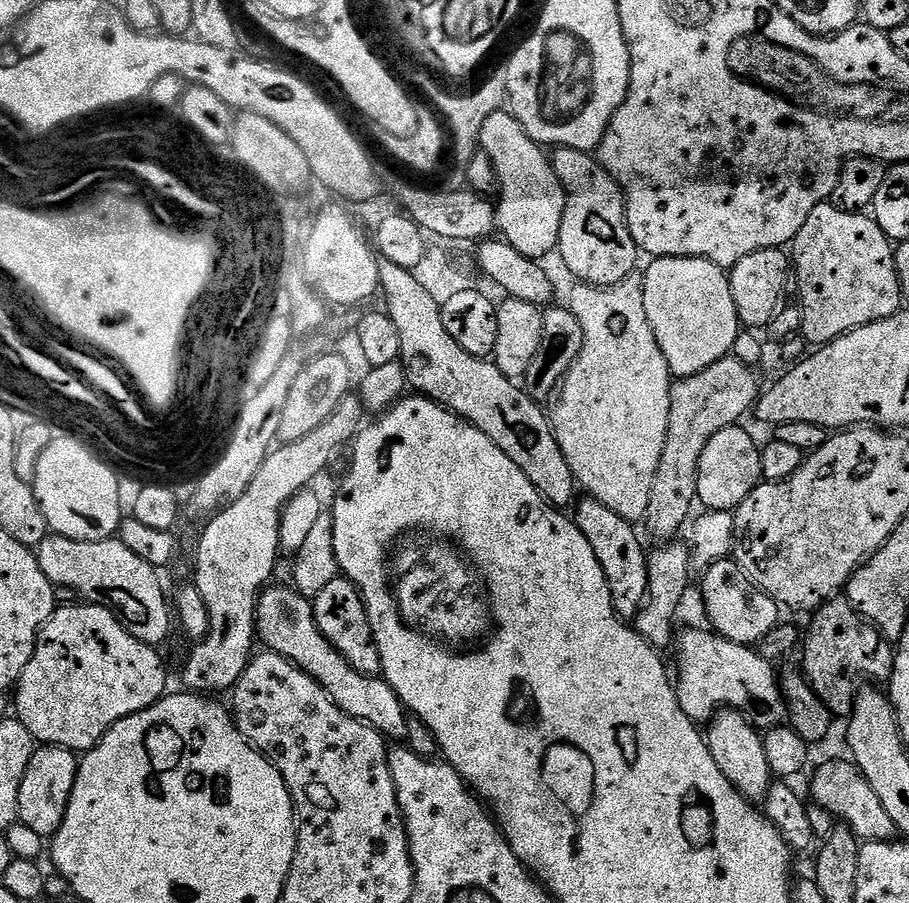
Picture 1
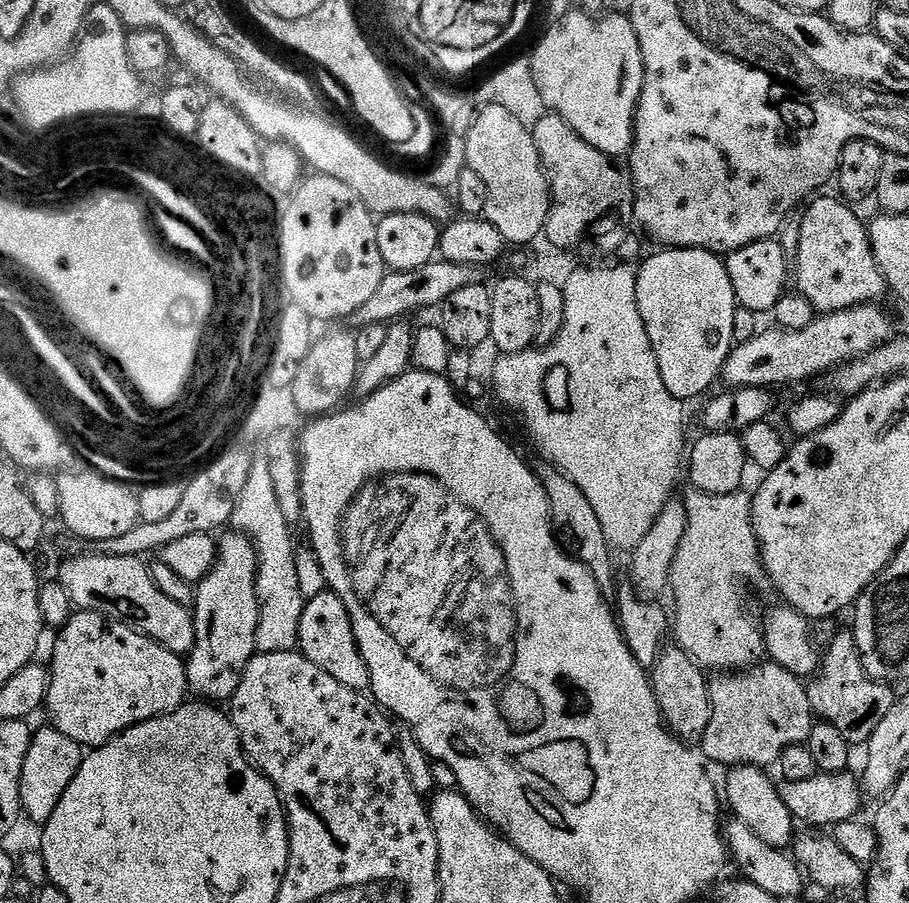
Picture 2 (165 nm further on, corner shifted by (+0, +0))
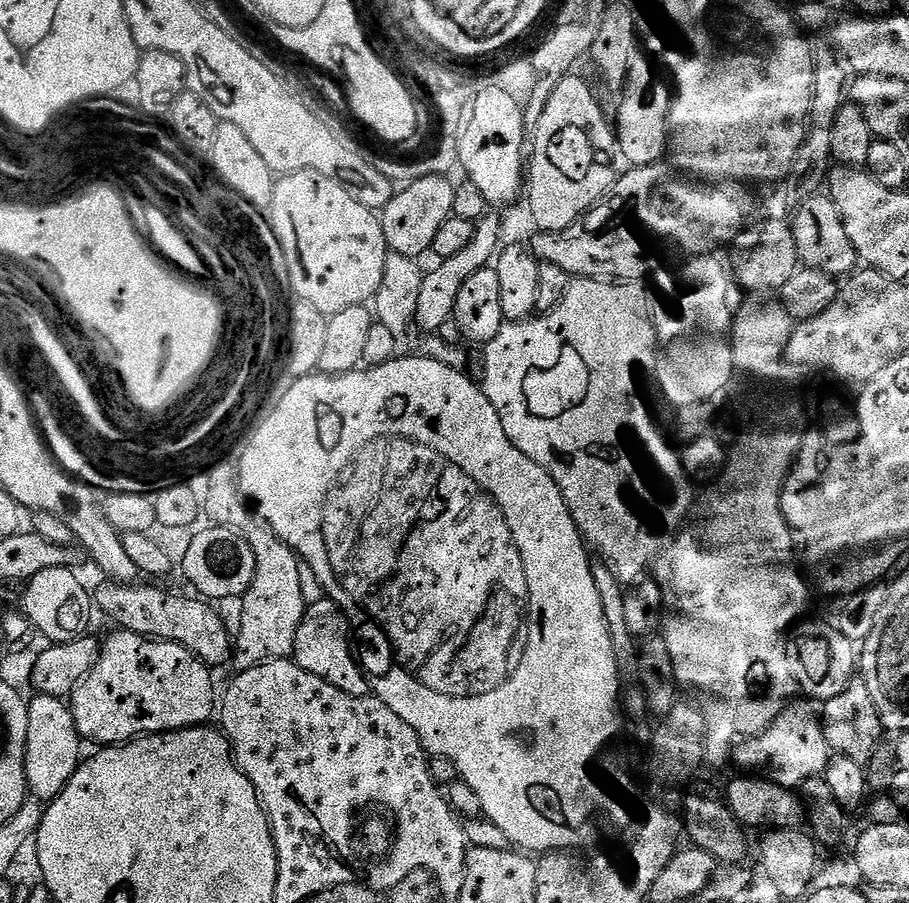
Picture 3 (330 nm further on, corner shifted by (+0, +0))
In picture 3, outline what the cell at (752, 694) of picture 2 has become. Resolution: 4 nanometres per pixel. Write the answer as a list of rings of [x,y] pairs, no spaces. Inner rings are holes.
[[[789,703],[788,707],[765,732],[751,738],[744,738],[735,745],[734,764],[740,770],[751,770],[763,774],[774,784],[783,788],[799,789],[812,776],[824,773],[830,759],[821,717],[811,708],[813,705]]]

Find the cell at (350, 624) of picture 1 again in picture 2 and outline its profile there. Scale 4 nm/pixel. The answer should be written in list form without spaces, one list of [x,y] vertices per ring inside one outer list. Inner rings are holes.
[[[325,590],[309,599],[304,606],[299,631],[299,651],[304,653],[314,666],[322,666],[330,678],[338,678],[342,686],[355,692],[371,689],[370,670],[360,653],[356,635],[352,629],[352,619],[342,602],[342,598],[331,590]]]

